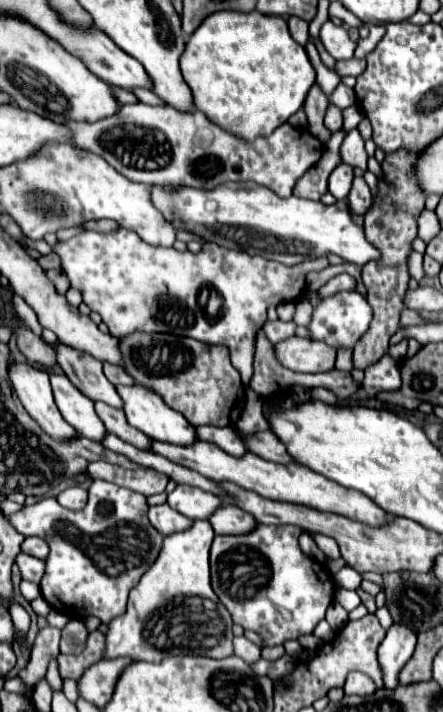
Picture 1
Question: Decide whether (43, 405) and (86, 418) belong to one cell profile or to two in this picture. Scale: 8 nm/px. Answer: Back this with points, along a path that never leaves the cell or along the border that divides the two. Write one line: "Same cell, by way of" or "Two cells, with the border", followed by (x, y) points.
Two cells, with the border (50, 373), (54, 402), (57, 404), (62, 418), (71, 427), (74, 427), (78, 436)

